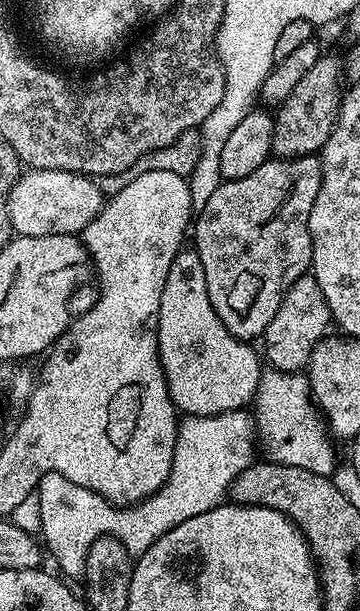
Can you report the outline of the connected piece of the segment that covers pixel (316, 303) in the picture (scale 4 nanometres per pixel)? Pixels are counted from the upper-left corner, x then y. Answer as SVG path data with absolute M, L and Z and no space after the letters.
M313 275L300 277L296 282L292 282L292 286L284 294L280 310L276 310L276 318L268 322L264 333L265 363L271 369L281 372L301 373L310 363L312 350L328 335L331 328L332 317L328 310L328 302L324 302L324 290L320 290Z

